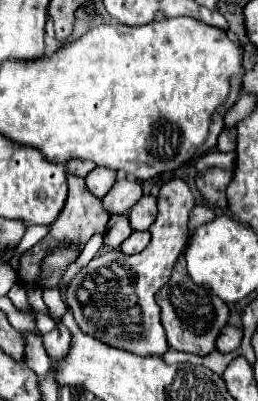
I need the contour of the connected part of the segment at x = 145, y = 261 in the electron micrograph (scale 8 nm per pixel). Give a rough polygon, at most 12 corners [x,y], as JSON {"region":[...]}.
{"region":[[191,188],[159,192],[149,246],[107,250],[65,288],[83,334],[163,356],[155,294],[189,240]]}

